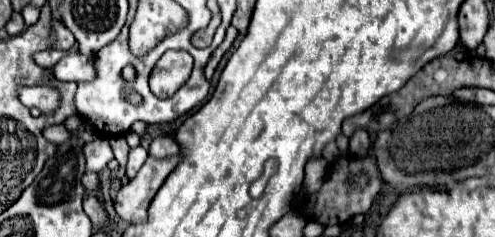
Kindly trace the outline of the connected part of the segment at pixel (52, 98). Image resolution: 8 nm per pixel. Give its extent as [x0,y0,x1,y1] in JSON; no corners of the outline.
[20,85,58,113]

